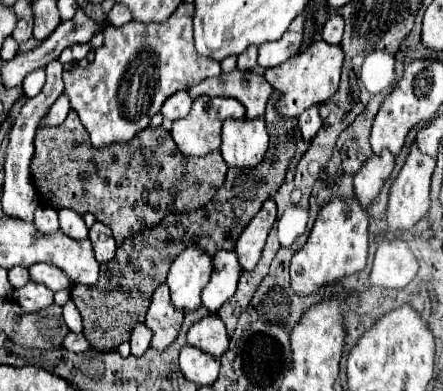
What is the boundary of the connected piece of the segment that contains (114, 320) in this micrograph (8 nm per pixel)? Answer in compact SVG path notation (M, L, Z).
M274 93L272 103L264 115L270 147L258 167L252 167L250 171L228 171L224 187L206 207L184 215L168 215L162 219L162 223L158 223L158 227L152 227L142 235L134 235L134 239L126 239L126 243L118 247L110 265L102 265L102 275L94 287L72 287L70 295L84 319L84 335L90 339L92 347L98 351L110 351L124 341L130 341L132 329L138 323L144 323L150 297L158 283L166 281L166 273L172 261L188 247L198 247L208 255L216 255L222 249L234 249L240 233L260 211L262 203L278 191L278 187L284 183L290 159L294 159L296 143L302 139L298 117L284 117L278 113L278 101L280 95Z

